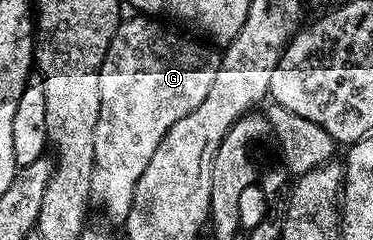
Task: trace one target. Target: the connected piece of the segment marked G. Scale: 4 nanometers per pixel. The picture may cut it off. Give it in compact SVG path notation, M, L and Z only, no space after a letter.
M149 16L126 17L117 27L115 36L107 48L107 56L103 60L103 68L99 72L99 124L95 124L95 168L91 172L91 198L105 209L111 221L124 224L131 212L131 204L135 196L135 184L139 184L139 176L143 168L147 168L147 160L155 156L155 148L159 148L159 140L167 136L171 124L183 120L207 97L211 83L215 81L218 59L205 46L160 26L160 21Z

